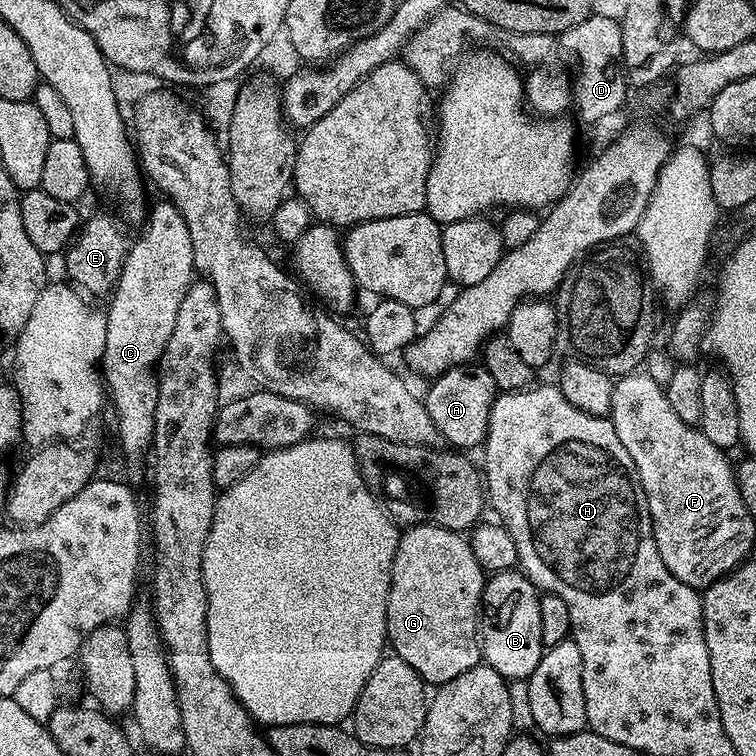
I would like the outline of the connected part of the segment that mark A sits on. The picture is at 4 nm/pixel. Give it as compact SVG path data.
M480 362L459 364L435 377L429 384L432 385L428 393L423 393L422 399L430 418L434 418L434 426L440 431L443 443L456 450L479 449L488 437L490 412L498 395L490 370L486 370Z

